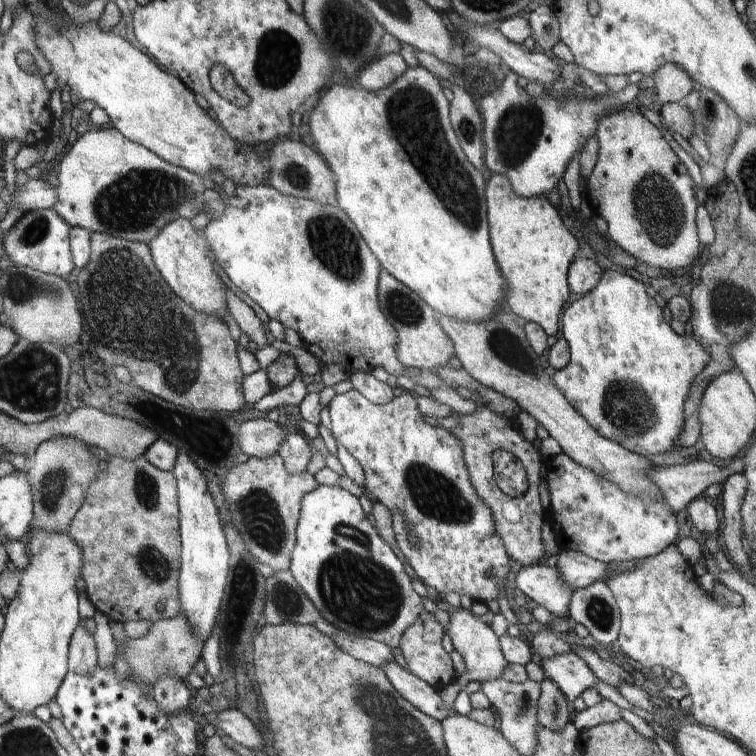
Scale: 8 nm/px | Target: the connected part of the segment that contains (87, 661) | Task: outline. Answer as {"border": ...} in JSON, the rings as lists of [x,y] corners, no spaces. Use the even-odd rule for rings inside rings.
{"border":[[[78,625],[69,644],[69,670],[81,675],[90,674],[97,665],[97,646],[93,634]]]}

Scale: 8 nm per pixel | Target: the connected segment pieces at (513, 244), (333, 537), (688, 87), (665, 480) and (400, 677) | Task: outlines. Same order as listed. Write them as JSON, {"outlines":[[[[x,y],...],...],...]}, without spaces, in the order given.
{"outlines":[[[[496,173],[491,176],[485,186],[485,199],[493,255],[507,284],[505,305],[519,321],[539,324],[548,336],[555,335],[560,326],[560,312],[570,300],[571,288],[567,281],[567,272],[578,252],[578,241],[566,229],[560,214],[545,195],[522,198],[512,190],[505,176]]],[[[318,485],[303,496],[296,536],[289,571],[316,610],[348,634],[381,642],[391,649],[398,647],[403,633],[425,610],[422,597],[412,589],[413,580],[404,571],[404,563],[368,521],[358,497],[339,486]]],[[[666,63],[652,73],[659,101],[664,103],[682,103],[686,96],[694,90],[691,76],[677,64]]],[[[734,457],[721,467],[706,461],[686,465],[657,466],[652,480],[660,487],[663,498],[674,514],[680,514],[686,505],[700,497],[710,484],[723,484],[733,474],[745,471],[743,458]]],[[[392,661],[381,668],[400,696],[428,716],[442,722],[453,714],[458,714],[447,708],[440,695],[427,682],[407,672],[398,663]]]]}

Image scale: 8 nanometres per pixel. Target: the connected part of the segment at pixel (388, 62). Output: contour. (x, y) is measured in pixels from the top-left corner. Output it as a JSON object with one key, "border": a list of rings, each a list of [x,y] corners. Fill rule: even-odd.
{"border":[[[388,53],[376,57],[376,60],[360,70],[357,80],[364,89],[376,92],[399,79],[407,68],[400,53]]]}

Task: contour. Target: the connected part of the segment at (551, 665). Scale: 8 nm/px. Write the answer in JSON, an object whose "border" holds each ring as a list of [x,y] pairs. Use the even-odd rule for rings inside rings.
{"border":[[[572,651],[568,654],[557,654],[549,659],[540,658],[540,660],[545,676],[553,680],[567,698],[568,715],[569,718],[573,718],[574,700],[588,688],[596,688],[599,678],[593,674],[587,662]]]}

